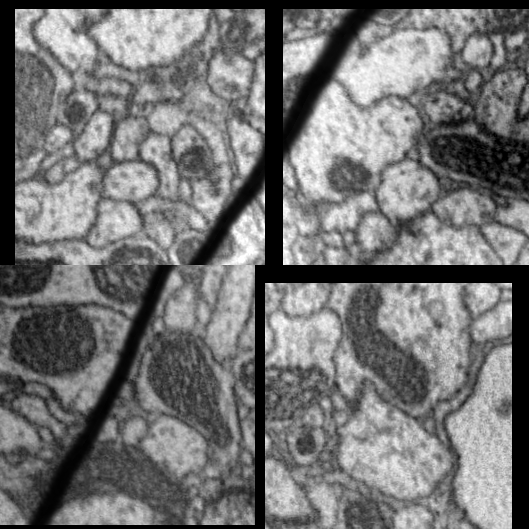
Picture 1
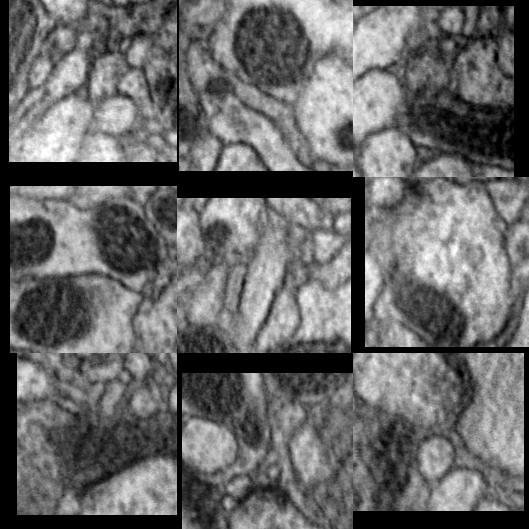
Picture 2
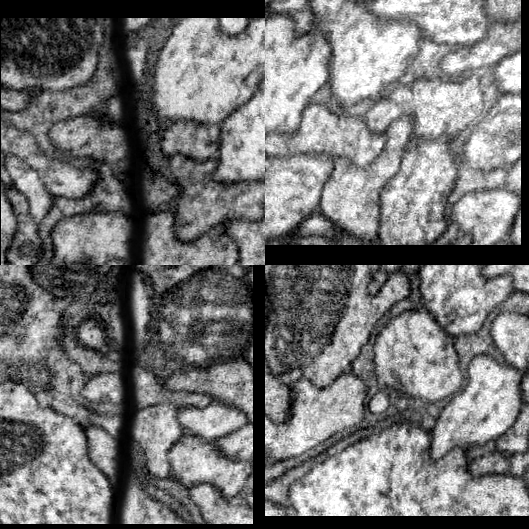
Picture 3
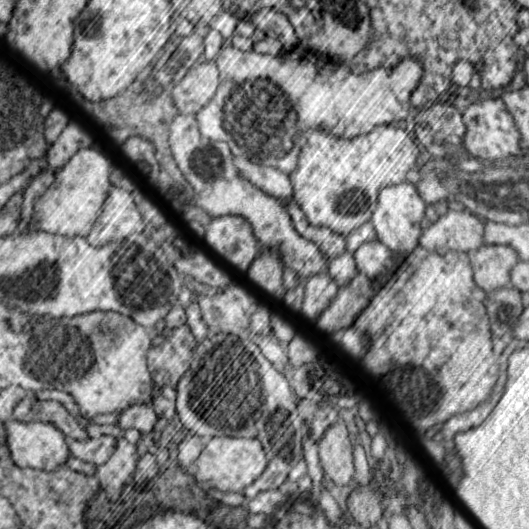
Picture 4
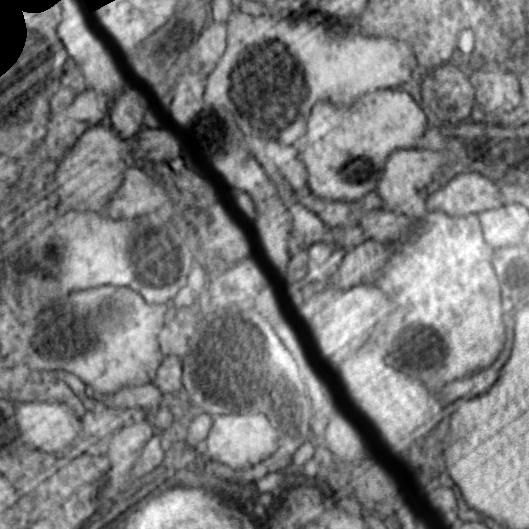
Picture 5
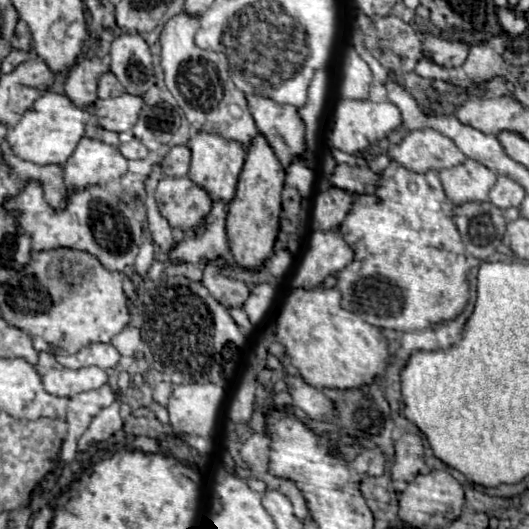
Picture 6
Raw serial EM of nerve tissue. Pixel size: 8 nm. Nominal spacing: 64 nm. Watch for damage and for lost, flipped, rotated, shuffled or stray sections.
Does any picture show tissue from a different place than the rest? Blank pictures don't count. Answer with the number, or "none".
3

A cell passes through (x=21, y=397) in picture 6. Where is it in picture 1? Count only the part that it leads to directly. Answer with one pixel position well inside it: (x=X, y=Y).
(x=1, y=431)

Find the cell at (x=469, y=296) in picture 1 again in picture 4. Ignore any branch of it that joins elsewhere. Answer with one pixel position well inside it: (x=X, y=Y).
(x=504, y=305)

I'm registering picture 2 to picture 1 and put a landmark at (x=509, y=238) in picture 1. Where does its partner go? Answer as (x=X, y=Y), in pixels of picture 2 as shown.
(x=510, y=193)

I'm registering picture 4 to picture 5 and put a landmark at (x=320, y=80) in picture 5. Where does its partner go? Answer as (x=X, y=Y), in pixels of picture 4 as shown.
(x=313, y=115)

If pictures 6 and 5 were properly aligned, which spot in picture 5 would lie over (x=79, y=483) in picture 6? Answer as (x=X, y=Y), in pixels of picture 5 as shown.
(x=124, y=521)

